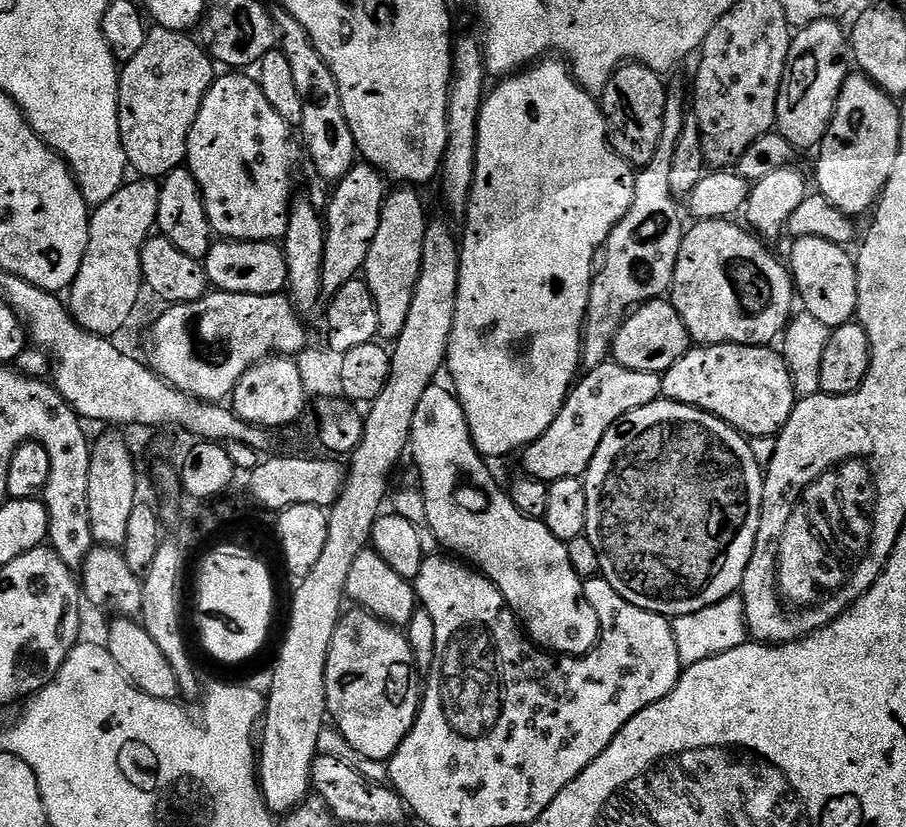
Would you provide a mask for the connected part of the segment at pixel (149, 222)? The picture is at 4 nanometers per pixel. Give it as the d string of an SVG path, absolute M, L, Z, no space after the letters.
M132 178L121 186L114 194L114 198L106 198L106 202L95 205L91 209L88 225L88 245L86 254L82 258L82 266L78 266L78 274L74 278L70 295L66 303L72 316L88 332L95 336L115 337L115 332L120 332L128 324L128 319L136 312L136 303L140 300L140 288L145 287L144 275L140 258L142 246L153 235L158 218L158 194L160 185L152 178Z

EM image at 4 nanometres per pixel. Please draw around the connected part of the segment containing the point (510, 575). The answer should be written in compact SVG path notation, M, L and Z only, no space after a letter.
M429 394L419 400L412 423L410 460L411 456L420 475L418 487L424 493L426 518L437 545L445 553L483 572L486 579L498 586L502 598L506 598L533 644L562 656L584 656L591 652L600 639L600 623L598 614L594 614L594 606L590 606L590 602L583 597L584 586L580 575L574 566L570 566L567 543L554 538L543 520L526 518L521 514L514 506L511 495L496 485L488 469L489 461L474 446L470 426L455 395Z

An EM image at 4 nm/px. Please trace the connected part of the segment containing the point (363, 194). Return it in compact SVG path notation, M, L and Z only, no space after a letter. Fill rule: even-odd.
M358 162L346 174L346 178L335 181L332 201L326 208L324 226L324 257L322 258L320 287L323 295L330 298L346 282L357 279L363 273L364 263L370 254L374 234L382 218L386 199L385 177L373 164Z

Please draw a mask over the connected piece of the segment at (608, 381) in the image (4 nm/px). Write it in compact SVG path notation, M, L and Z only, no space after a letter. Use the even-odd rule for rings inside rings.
M609 362L584 375L577 379L572 391L568 393L564 409L558 414L558 418L550 422L550 430L546 430L542 438L523 449L523 471L535 480L551 482L562 478L583 477L602 438L606 438L606 430L610 430L610 426L618 423L623 416L630 414L630 410L650 406L662 396L661 373L658 372L626 370L618 363Z

